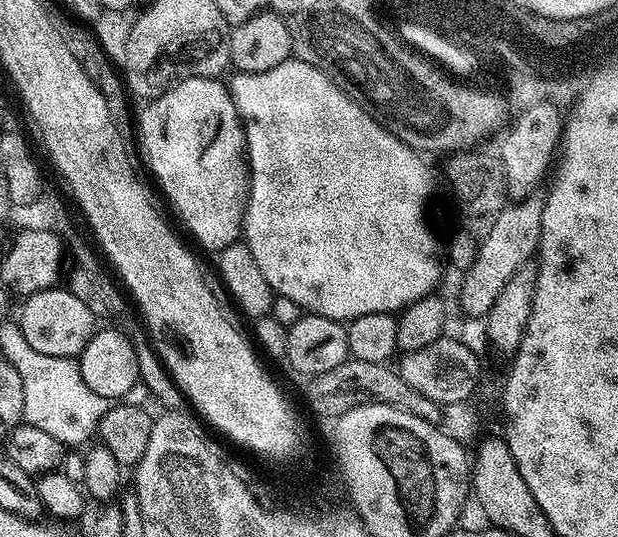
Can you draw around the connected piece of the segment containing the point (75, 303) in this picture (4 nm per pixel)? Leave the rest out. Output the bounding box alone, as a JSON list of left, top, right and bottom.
[16,288,96,359]

